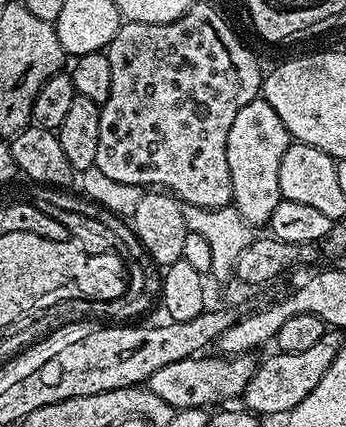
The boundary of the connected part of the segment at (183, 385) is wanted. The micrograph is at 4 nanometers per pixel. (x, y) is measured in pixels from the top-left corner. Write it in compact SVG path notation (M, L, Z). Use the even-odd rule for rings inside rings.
M240 352L230 356L222 356L223 358L203 358L207 356L196 356L194 358L186 358L177 364L165 364L165 368L157 368L157 372L153 372L153 376L148 378L145 386L157 396L161 396L163 400L175 410L188 410L194 406L200 408L215 408L220 404L231 404L234 400L242 399L243 393L247 387L255 381L257 373L257 358L255 362L254 353Z

